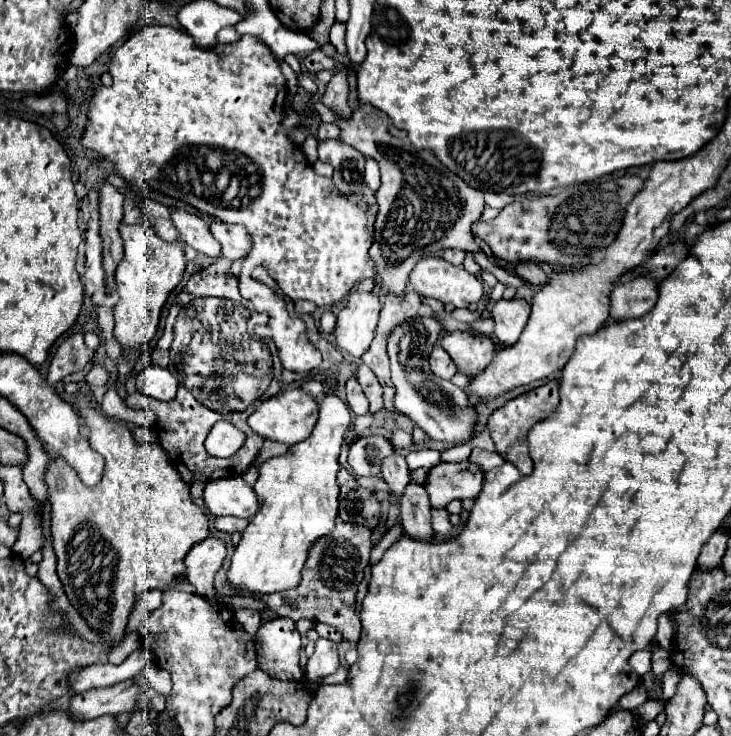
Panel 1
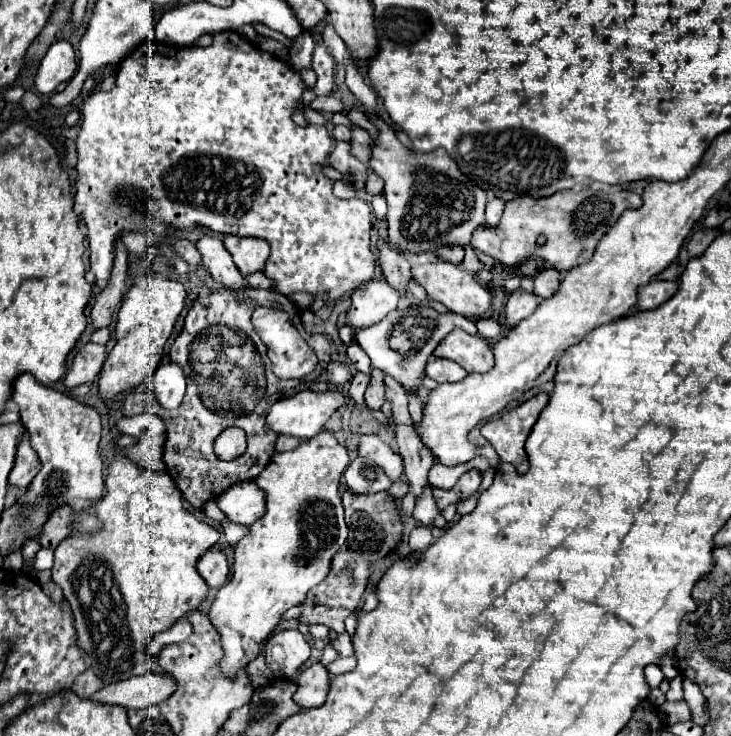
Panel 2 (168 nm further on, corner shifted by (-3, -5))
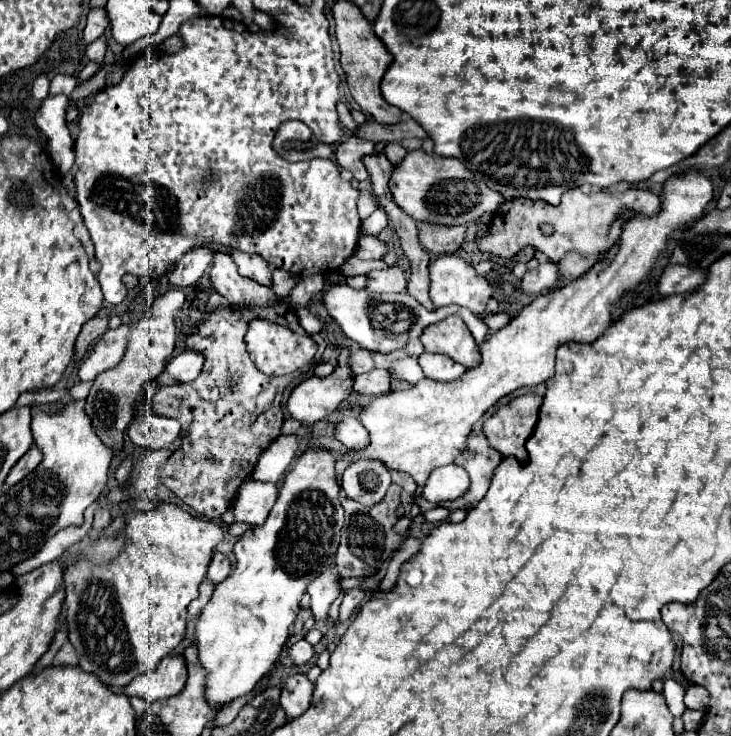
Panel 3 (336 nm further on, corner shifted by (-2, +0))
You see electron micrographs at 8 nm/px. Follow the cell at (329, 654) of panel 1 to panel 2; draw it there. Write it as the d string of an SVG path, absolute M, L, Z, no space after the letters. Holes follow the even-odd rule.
M312 664L304 672L300 672L300 676L296 680L298 690L292 696L294 702L302 710L320 708L328 694L328 680L330 680L328 670L322 664Z

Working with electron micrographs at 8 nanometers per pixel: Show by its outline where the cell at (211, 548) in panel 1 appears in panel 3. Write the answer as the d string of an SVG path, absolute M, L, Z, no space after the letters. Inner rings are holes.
M213 553L213 559L207 569L207 579L217 585L225 577L229 577L229 573L231 573L231 561L223 553Z

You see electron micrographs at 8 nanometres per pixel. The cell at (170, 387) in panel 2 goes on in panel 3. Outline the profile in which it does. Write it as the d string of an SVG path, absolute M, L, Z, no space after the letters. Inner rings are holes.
M183 351L165 365L165 373L173 375L181 383L193 381L203 369L203 357L197 351Z

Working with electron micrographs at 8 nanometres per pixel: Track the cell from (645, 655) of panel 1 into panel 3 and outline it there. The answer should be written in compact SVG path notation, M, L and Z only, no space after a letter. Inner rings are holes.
M665 677L663 679L663 695L665 695L665 701L667 701L671 713L675 717L679 717L685 711L685 703L683 703L685 689L673 677Z

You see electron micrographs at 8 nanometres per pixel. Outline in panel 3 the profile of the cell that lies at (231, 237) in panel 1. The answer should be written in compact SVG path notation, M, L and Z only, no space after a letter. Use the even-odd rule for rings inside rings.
M233 249L231 257L233 257L233 261L239 267L239 273L243 277L249 277L261 285L271 285L271 271L269 271L265 259L261 259L261 255Z

